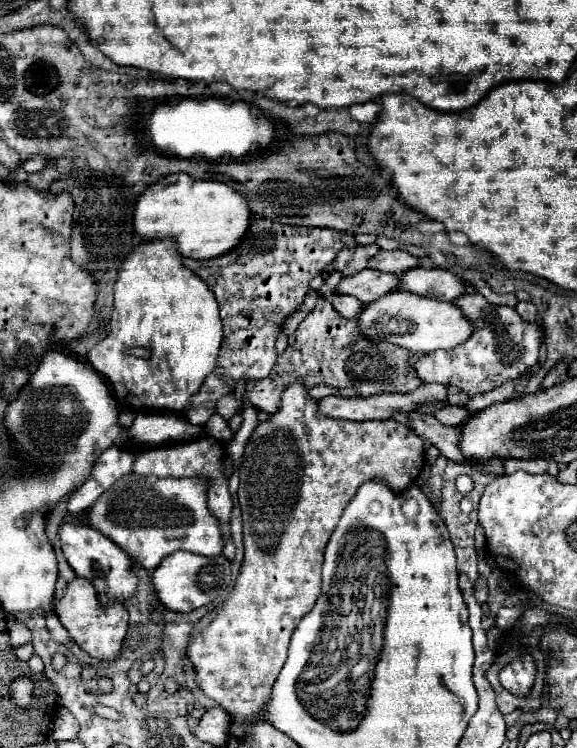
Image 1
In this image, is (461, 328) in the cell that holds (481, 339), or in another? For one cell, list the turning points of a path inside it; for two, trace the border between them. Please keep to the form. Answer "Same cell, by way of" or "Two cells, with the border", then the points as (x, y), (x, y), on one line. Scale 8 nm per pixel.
Two cells, with the border (426, 354), (438, 350), (454, 349), (461, 346), (473, 335), (473, 324), (454, 302)

